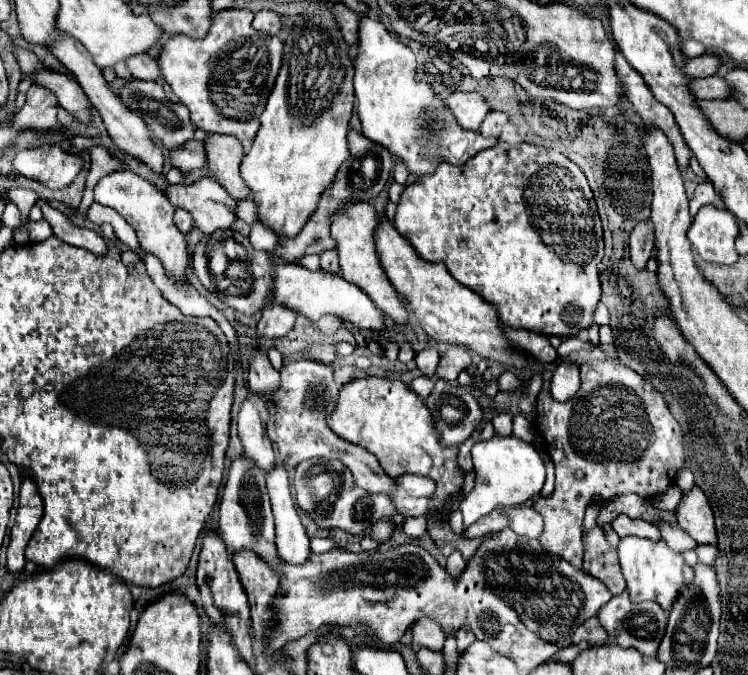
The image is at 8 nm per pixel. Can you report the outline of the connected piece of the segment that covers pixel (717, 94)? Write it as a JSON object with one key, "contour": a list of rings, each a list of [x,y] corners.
{"contour":[[[720,76],[696,78],[692,82],[692,92],[700,100],[726,100],[732,96],[732,88]]]}

